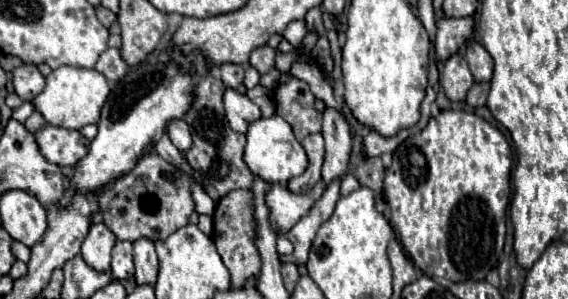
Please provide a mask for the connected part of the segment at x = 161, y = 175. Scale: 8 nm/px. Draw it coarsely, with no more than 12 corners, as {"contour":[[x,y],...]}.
{"contour":[[156,152],[98,196],[116,240],[156,242],[194,212],[184,170]]}

